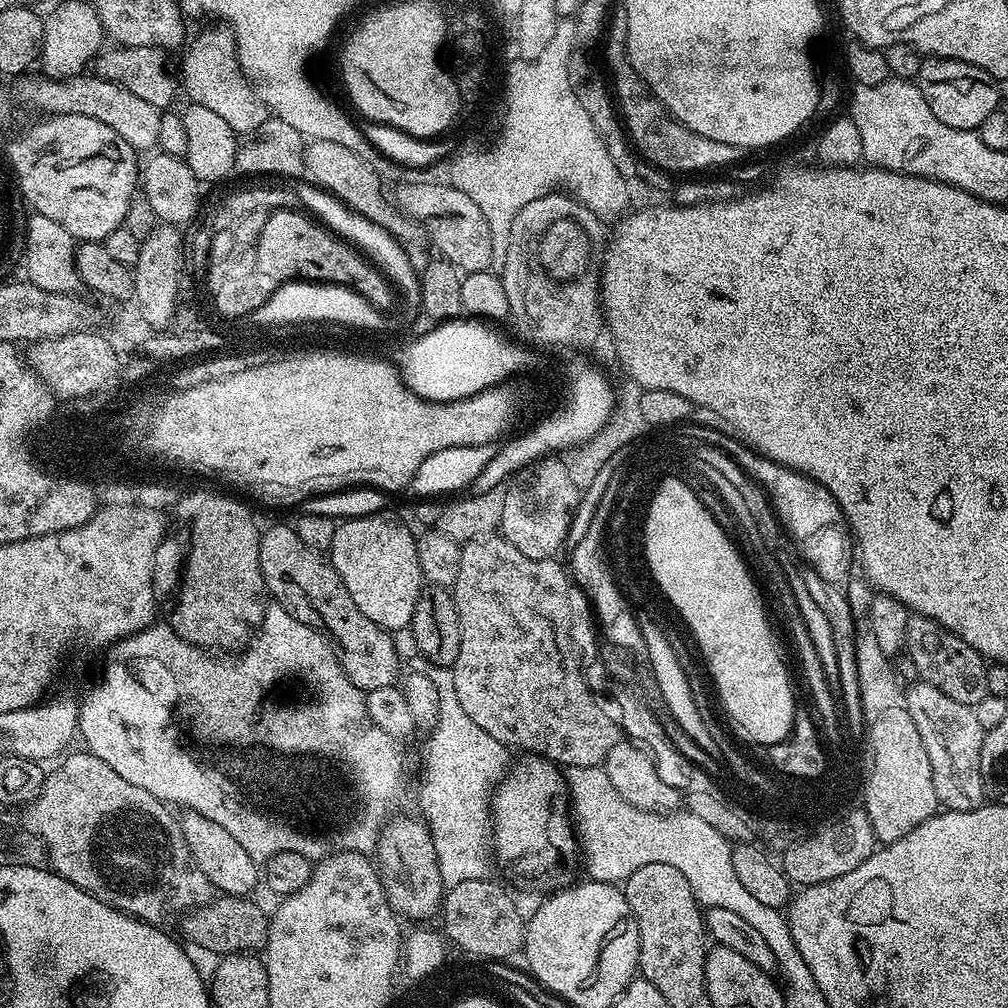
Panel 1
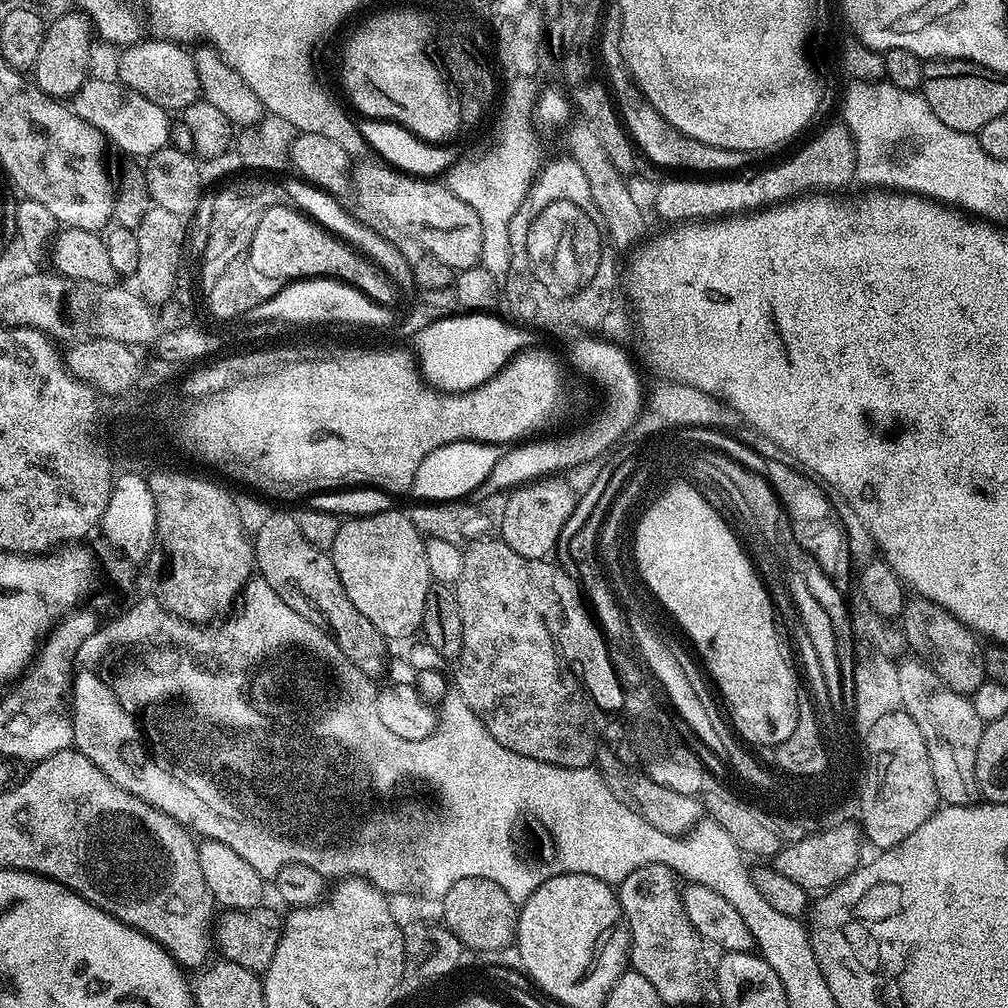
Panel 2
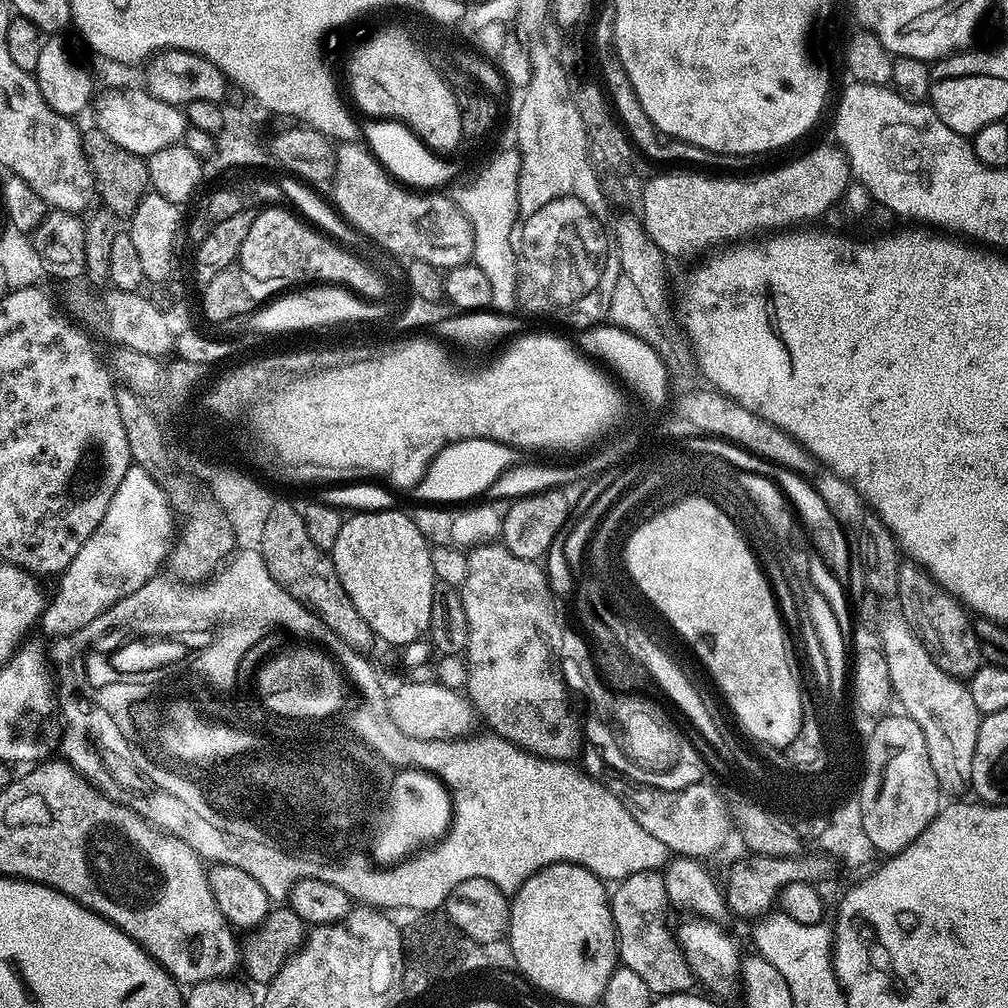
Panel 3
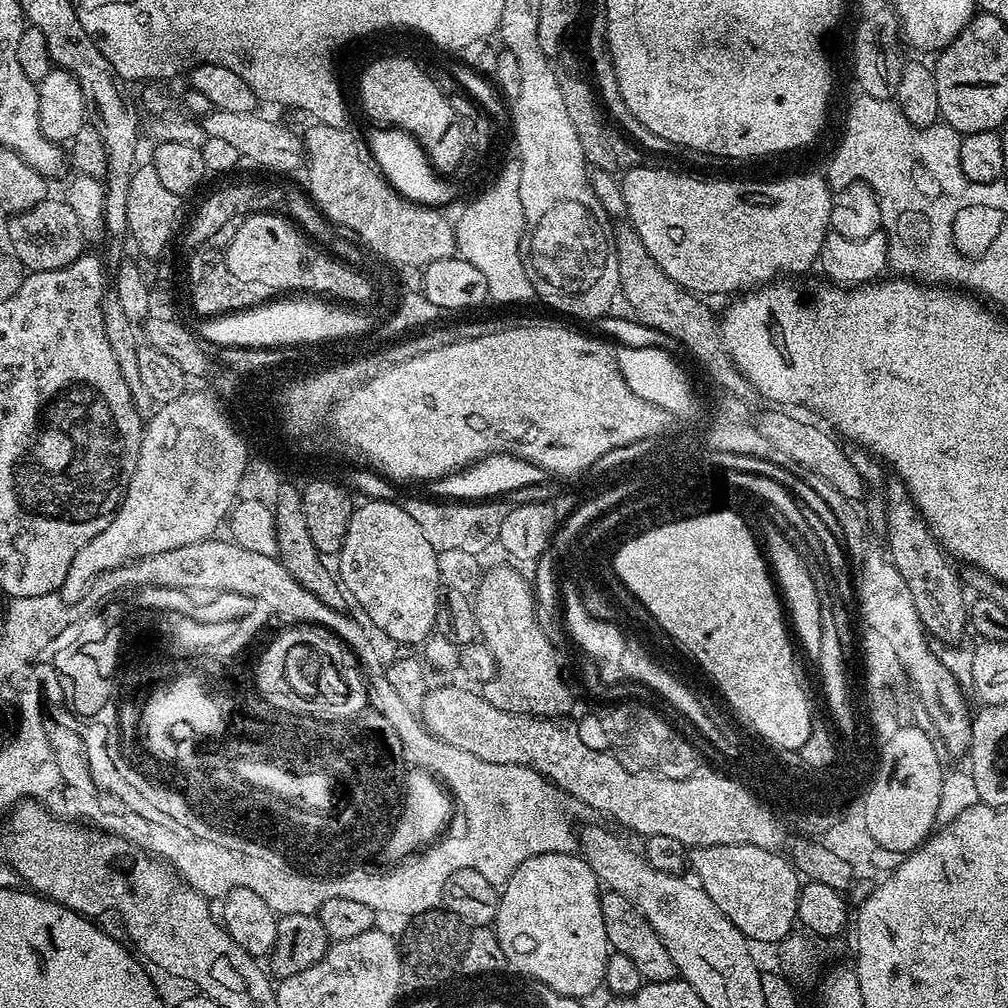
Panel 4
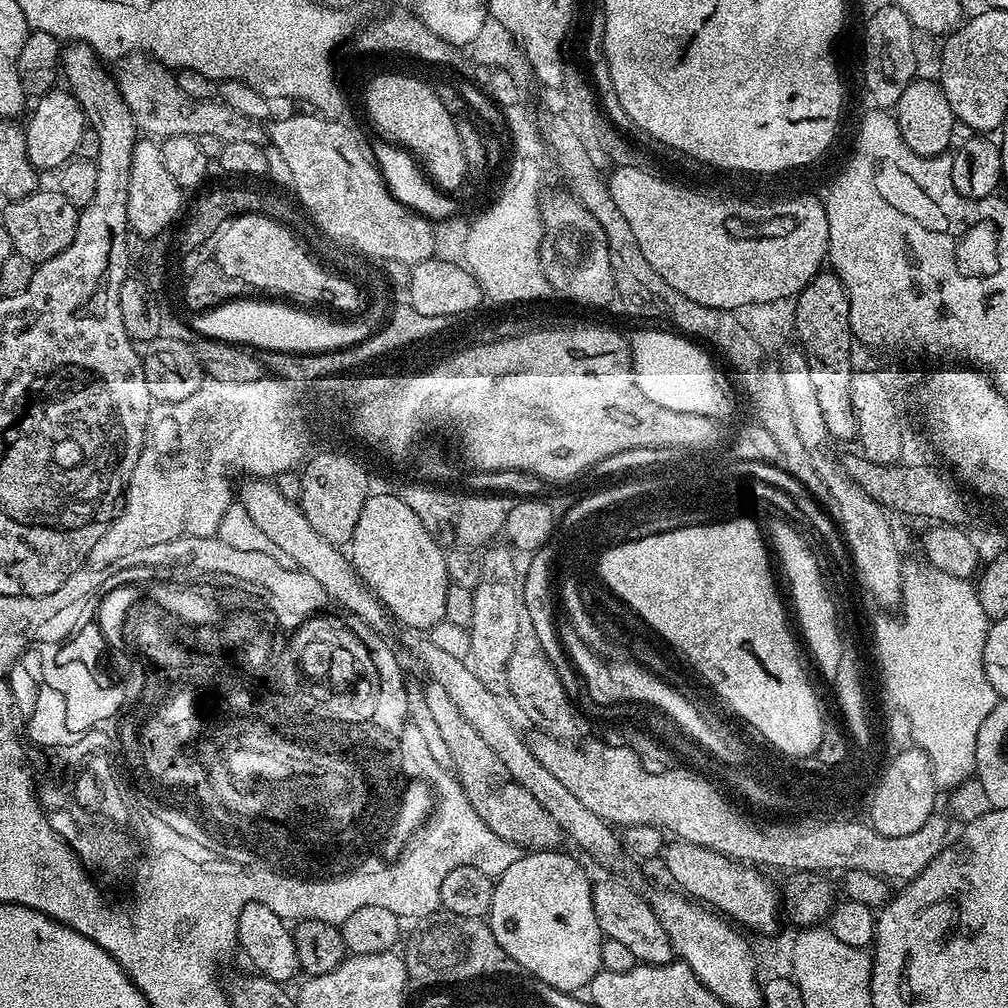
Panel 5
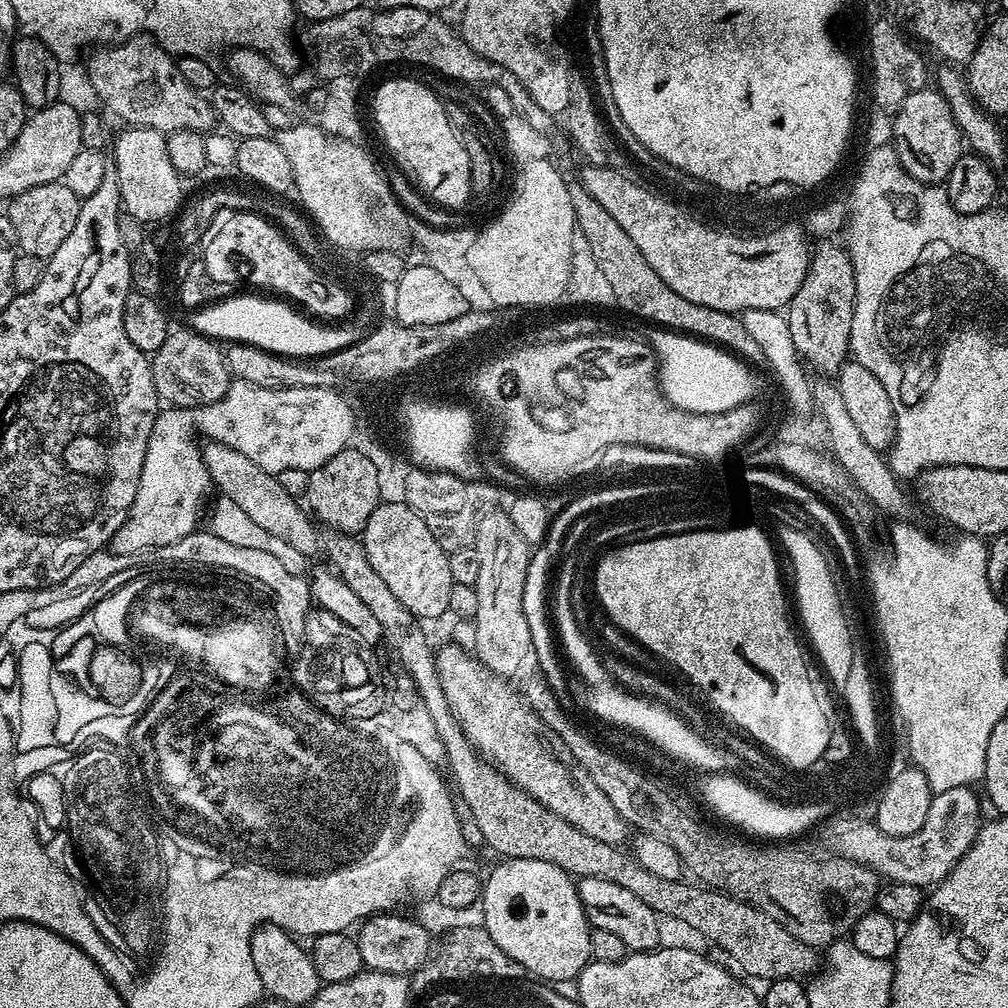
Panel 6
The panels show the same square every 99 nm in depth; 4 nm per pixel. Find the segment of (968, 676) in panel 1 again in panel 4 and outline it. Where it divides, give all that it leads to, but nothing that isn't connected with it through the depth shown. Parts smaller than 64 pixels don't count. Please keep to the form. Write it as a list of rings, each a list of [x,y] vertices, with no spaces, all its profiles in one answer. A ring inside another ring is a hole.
[[[895,476],[889,477],[882,494],[886,496],[886,552],[898,574],[902,574],[902,578],[908,581],[910,598],[914,598],[914,610],[918,610],[925,633],[932,638],[937,636],[940,640],[958,639],[970,628],[970,600],[960,581],[959,571],[952,569],[953,561],[941,548],[940,541],[932,535],[902,480]]]

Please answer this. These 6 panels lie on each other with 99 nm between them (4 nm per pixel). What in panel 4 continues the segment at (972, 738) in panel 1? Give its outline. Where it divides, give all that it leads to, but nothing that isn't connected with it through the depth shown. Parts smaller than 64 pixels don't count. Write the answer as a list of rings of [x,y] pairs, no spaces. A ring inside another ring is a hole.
[[[883,551],[880,552],[872,552],[864,560],[864,569],[860,572],[859,615],[867,613],[871,621],[880,626],[884,636],[891,640],[900,659],[904,660],[911,691],[916,692],[920,699],[920,704],[932,723],[931,731],[938,737],[943,751],[947,755],[949,752],[952,756],[963,757],[972,745],[973,709],[968,709],[968,700],[964,697],[955,674],[936,657],[935,650],[928,645],[930,640],[924,631],[918,610],[914,610],[914,598],[910,598],[908,581],[902,578],[902,574],[898,574],[891,559]]]

